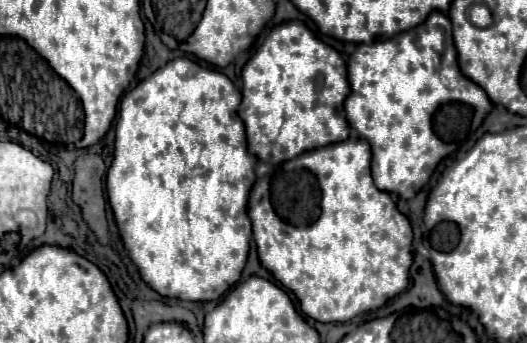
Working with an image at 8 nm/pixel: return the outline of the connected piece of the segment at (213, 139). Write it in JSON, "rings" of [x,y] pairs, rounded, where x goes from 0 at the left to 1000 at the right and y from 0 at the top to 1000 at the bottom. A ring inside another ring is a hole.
{"rings":[[[332,169],[317,181],[309,198],[302,198],[268,245],[260,245],[249,268],[241,268],[230,292],[226,350],[222,350],[222,402],[218,402],[218,455],[203,501],[203,566],[207,566],[214,624],[218,624],[218,647],[230,671],[230,694],[237,706],[237,723],[249,741],[249,758],[260,770],[271,816],[306,863],[366,875],[366,880],[416,875],[457,810],[457,787],[469,764],[472,706],[476,706],[476,641],[469,630],[469,583],[484,531],[488,455],[469,437],[465,367],[450,332],[454,292],[457,292],[457,268],[442,251],[442,239],[423,210],[389,198],[378,181],[359,175],[359,169]]]}

